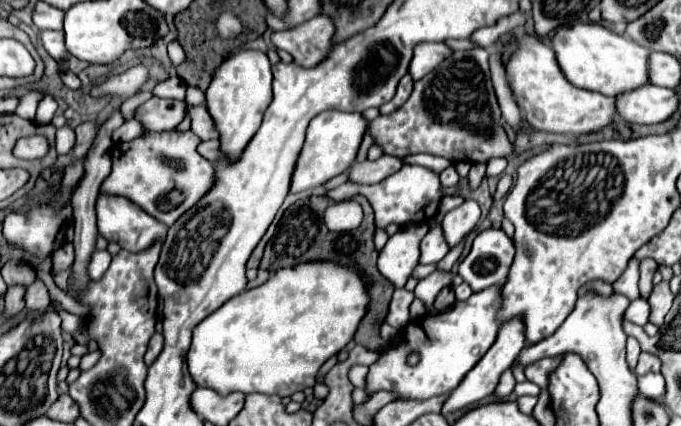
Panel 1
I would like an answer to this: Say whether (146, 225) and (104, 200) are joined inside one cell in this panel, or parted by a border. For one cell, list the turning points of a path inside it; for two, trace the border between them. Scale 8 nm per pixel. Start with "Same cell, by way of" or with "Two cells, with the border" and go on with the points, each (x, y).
Same cell, by way of (125, 214)

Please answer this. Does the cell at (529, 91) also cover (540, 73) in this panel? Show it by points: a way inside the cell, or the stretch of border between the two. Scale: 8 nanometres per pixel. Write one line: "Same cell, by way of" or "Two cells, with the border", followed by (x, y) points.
Same cell, by way of (544, 89)

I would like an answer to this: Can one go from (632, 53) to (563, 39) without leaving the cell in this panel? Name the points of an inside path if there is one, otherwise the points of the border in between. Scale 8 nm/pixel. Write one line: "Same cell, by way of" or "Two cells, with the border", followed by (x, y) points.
Same cell, by way of (594, 44), (573, 35)

